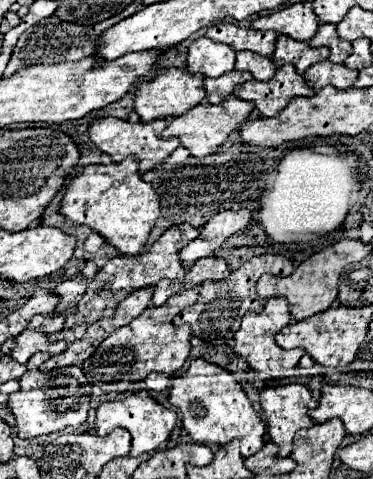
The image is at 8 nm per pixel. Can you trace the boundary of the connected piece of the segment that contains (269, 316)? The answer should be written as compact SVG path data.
M270 298L266 300L266 306L260 314L248 312L242 318L240 330L234 334L234 352L242 356L252 370L260 372L266 378L276 378L282 370L298 366L298 360L304 356L304 350L284 350L274 342L274 336L292 322L292 316L288 312L288 302L284 298Z

